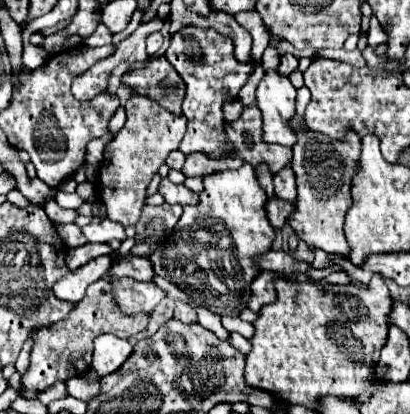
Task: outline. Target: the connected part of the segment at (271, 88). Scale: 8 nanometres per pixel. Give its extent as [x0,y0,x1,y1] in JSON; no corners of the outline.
[256,70,296,146]

